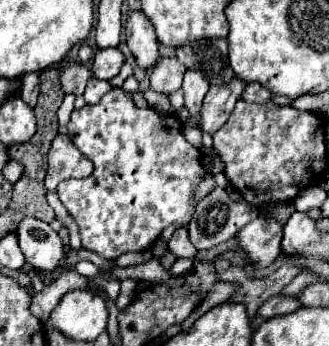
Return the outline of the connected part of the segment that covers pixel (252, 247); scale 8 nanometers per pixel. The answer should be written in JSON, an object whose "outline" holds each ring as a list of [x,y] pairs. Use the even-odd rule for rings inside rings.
{"outline":[[[259,217],[239,231],[239,245],[259,267],[267,267],[281,253],[281,241],[283,225],[277,219]]]}

